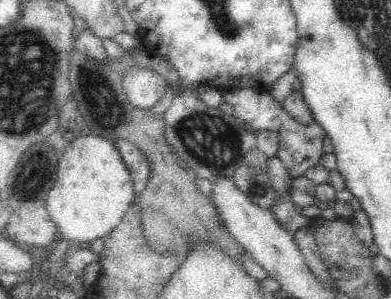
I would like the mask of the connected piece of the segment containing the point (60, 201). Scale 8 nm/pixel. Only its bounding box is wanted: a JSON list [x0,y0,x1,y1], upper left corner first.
[46,133,136,242]

